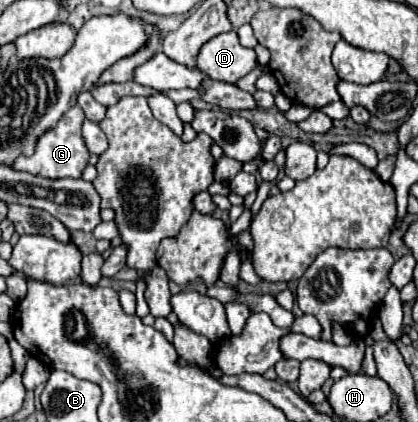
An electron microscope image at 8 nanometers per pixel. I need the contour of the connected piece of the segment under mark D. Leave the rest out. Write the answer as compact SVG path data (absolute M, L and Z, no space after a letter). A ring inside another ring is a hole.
M234 30L218 34L212 40L208 40L200 48L196 64L196 68L208 74L212 80L228 84L236 84L256 66L258 66L256 52L252 48L244 48L238 42L238 34Z

